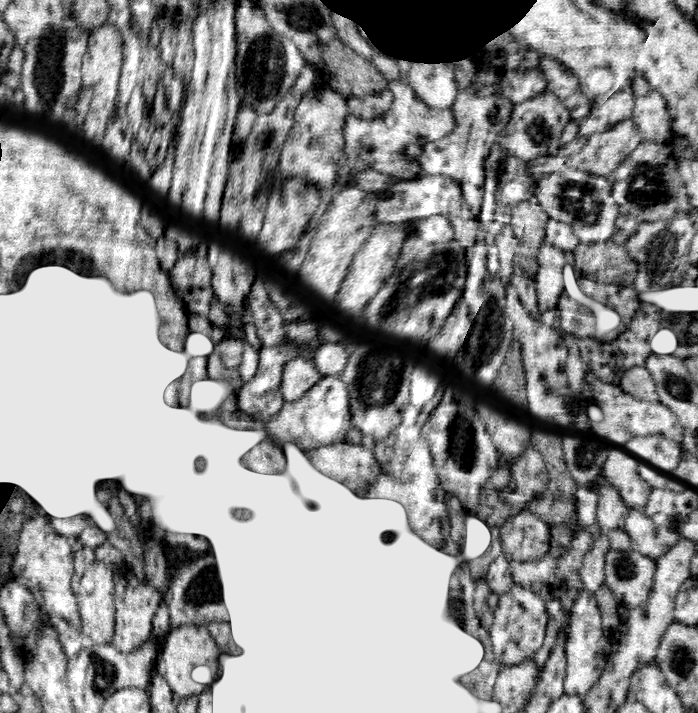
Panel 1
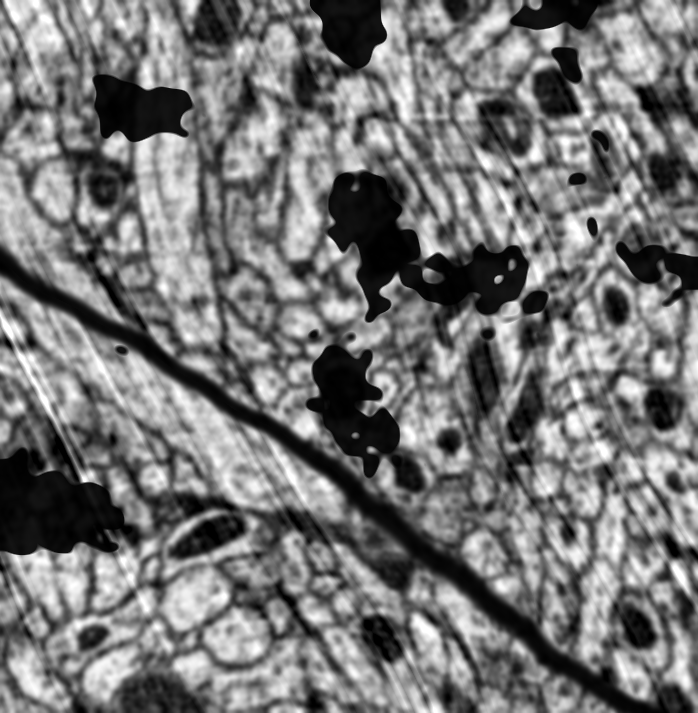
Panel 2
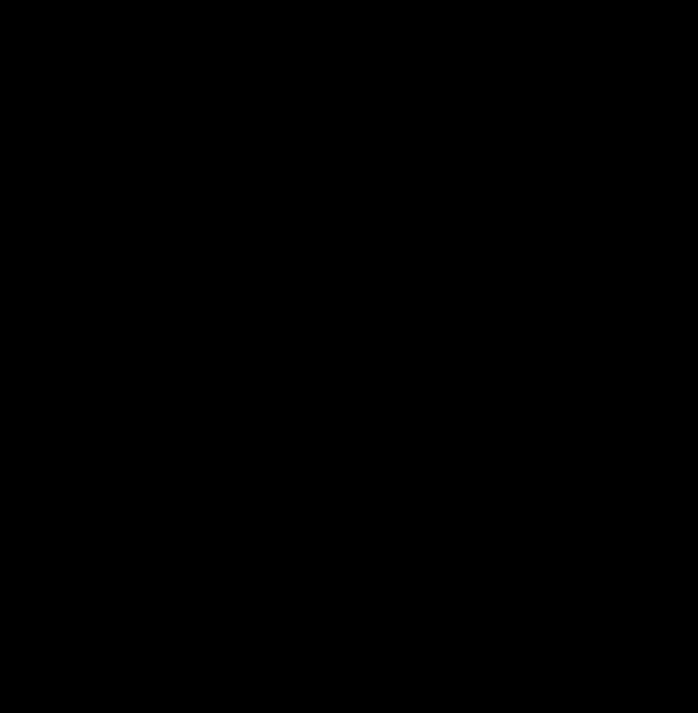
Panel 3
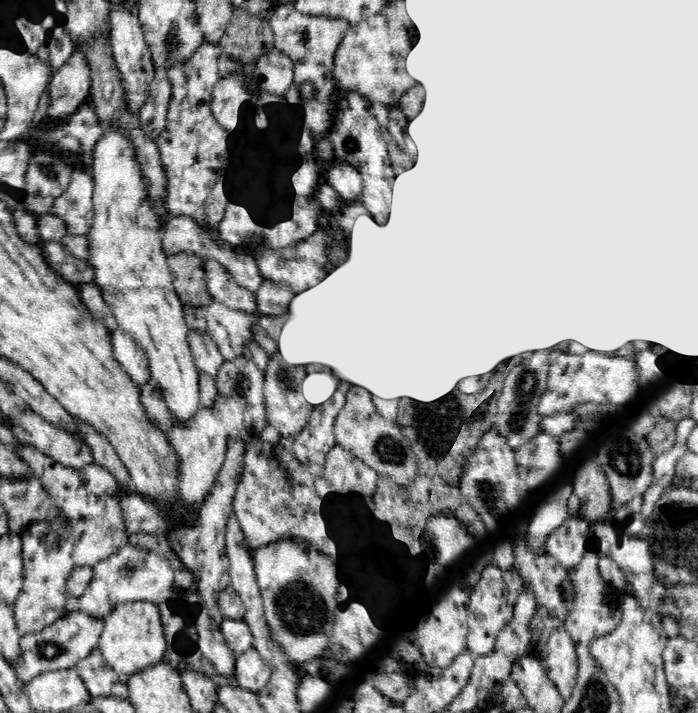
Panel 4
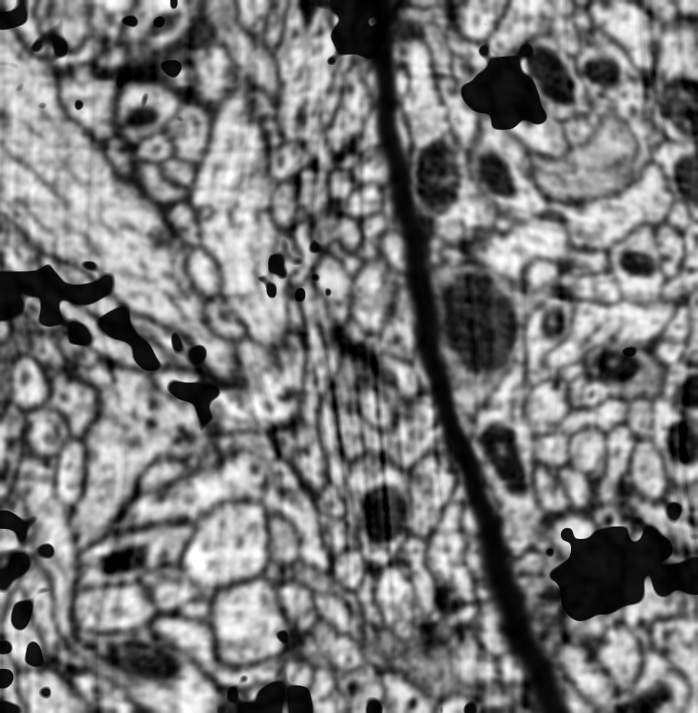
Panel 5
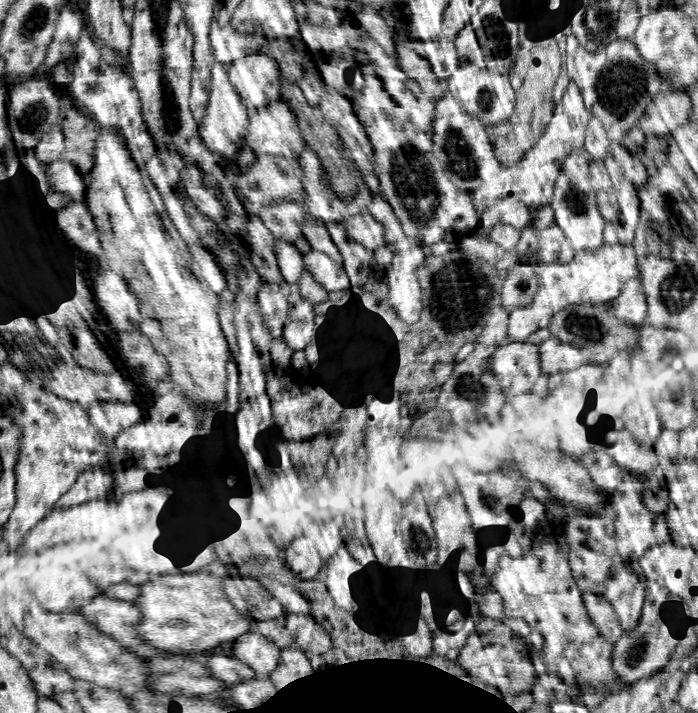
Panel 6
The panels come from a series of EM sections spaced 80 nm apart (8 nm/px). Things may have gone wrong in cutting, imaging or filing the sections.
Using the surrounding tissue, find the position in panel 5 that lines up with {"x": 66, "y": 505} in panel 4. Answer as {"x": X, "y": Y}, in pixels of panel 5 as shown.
{"x": 134, "y": 406}

